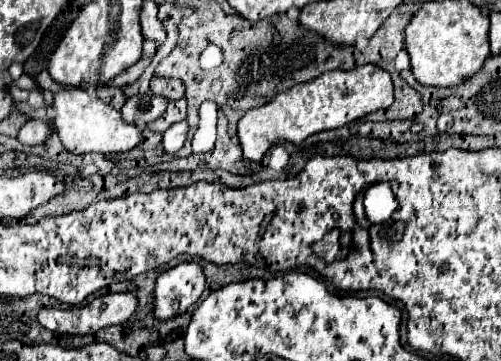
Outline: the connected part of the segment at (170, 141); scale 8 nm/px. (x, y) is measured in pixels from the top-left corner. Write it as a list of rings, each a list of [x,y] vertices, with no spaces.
[[[184,120],[178,122],[178,124],[172,124],[172,126],[162,134],[162,148],[164,148],[164,152],[176,154],[176,152],[184,146],[186,130],[188,130],[188,124],[186,124]]]

